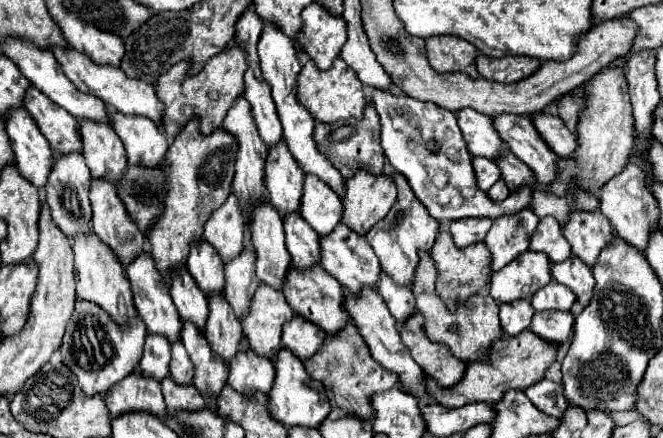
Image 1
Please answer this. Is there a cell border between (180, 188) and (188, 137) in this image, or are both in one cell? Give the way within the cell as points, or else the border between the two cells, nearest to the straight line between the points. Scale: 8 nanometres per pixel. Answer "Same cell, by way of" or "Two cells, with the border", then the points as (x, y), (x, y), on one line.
Same cell, by way of (176, 186), (182, 148)

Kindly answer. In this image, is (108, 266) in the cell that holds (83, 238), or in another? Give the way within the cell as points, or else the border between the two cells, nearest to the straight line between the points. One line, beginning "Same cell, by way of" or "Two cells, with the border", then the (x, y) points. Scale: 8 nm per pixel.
Same cell, by way of (101, 266)

